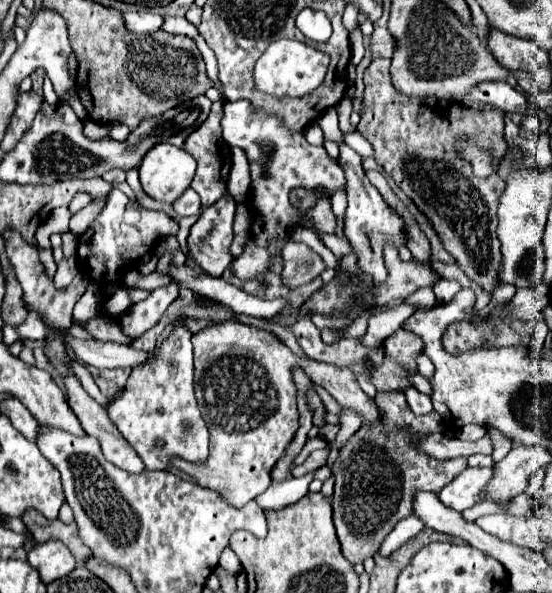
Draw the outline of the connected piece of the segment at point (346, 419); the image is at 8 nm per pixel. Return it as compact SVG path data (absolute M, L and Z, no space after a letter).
M343 409L341 415L339 415L339 423L341 423L341 429L339 429L337 437L329 443L331 451L345 445L345 441L363 425L363 417L357 417L357 413L351 411L351 409Z

